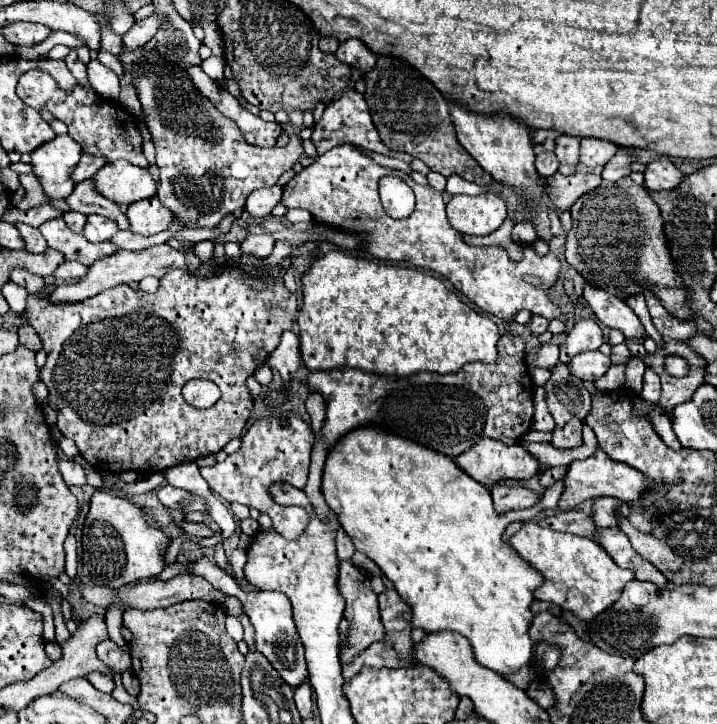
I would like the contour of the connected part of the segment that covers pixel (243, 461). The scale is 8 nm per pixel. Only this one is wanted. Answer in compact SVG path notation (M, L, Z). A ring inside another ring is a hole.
M272 416L272 418L258 420L258 422L254 422L248 428L248 432L242 436L242 446L238 448L236 454L230 454L224 462L218 462L212 468L200 468L200 472L202 472L202 478L208 482L210 490L220 494L226 502L230 502L230 504L232 502L240 502L240 504L244 504L248 508L256 508L256 510L268 514L270 520L272 520L272 528L280 536L284 536L286 540L298 540L300 534L304 532L304 528L310 522L308 512L304 508L282 508L282 506L276 506L276 502L268 494L268 486L274 484L274 482L288 482L288 484L292 484L296 488L304 488L306 480L308 480L312 444L314 444L314 432L312 432L310 424L306 424L302 418L286 416L286 420L282 420L280 416Z

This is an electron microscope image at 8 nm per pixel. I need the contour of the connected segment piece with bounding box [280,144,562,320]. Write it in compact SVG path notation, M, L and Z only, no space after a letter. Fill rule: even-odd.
M340 144L328 150L324 156L318 156L308 168L296 174L286 186L280 204L288 210L304 208L312 214L314 222L334 226L346 232L356 232L366 238L364 250L374 254L386 262L410 262L420 268L434 270L446 276L456 290L468 296L478 308L484 312L512 320L516 312L530 310L536 316L544 316L548 320L558 318L562 312L548 298L548 290L560 278L560 262L548 252L546 256L538 256L530 246L524 246L524 260L512 262L506 250L496 246L468 246L460 232L456 232L446 218L442 192L416 184L408 174L400 170L388 170L374 162L370 156L356 150L352 144ZM386 174L400 176L408 186L412 186L416 194L414 214L406 220L392 220L378 198L378 180ZM524 276L540 276L544 286L536 288L524 282Z

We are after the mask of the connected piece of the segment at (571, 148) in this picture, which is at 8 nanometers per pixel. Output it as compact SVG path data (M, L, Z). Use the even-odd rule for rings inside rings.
M558 136L556 138L556 148L554 154L558 158L560 164L578 164L578 156L580 156L580 138L574 136Z

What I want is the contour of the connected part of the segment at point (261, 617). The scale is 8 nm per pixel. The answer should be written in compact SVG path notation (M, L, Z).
M242 590L238 598L256 630L256 650L268 658L268 662L278 670L284 682L288 682L292 688L304 682L306 678L304 646L300 642L300 634L292 618L290 600L282 592L272 592L272 590L248 590L248 592Z

